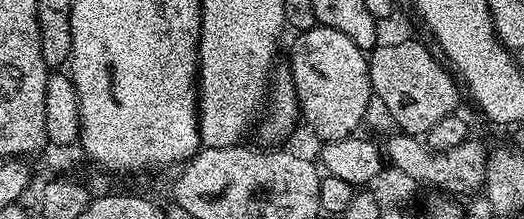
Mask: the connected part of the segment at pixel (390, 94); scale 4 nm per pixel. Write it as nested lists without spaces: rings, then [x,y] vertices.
[[[411,40],[396,44],[395,47],[377,45],[369,55],[368,61],[371,91],[376,95],[377,101],[378,98],[382,101],[383,108],[398,125],[395,127],[401,133],[422,136],[440,120],[444,120],[459,109],[457,107],[459,83],[441,61],[438,63],[434,59],[435,51],[433,49],[430,51],[424,43],[418,41]]]

